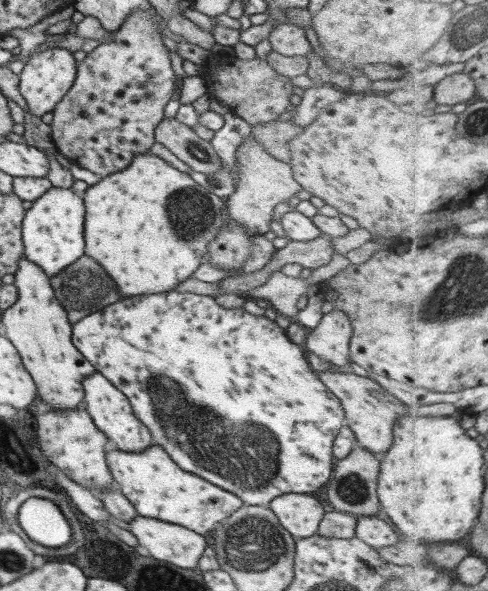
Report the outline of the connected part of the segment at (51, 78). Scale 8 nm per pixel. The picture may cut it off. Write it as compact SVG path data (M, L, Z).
M52 47L38 51L23 60L23 68L19 77L18 89L28 107L28 113L38 116L52 112L62 96L70 89L75 78L77 61L72 58L72 52L63 48Z

